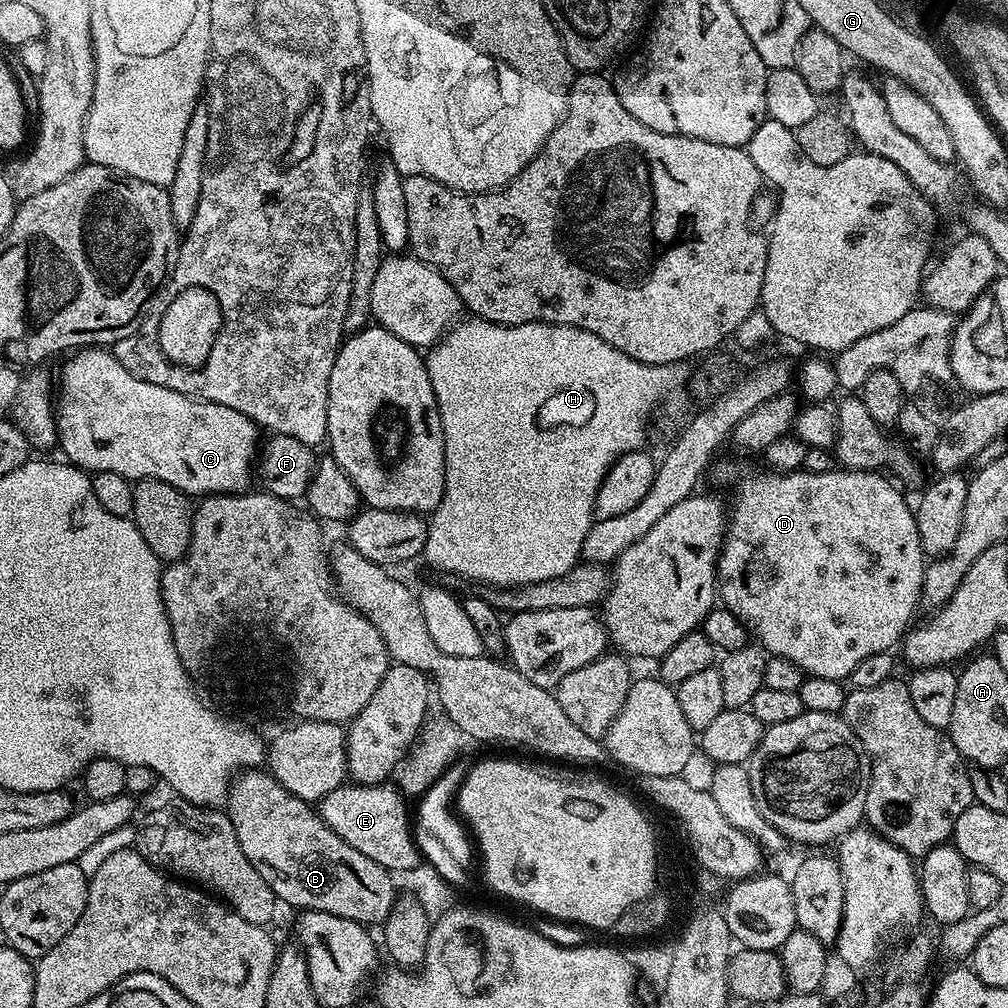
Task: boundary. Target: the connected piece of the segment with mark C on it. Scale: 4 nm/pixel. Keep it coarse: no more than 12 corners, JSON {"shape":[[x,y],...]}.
{"shape":[[81,348],[56,439],[89,474],[249,491],[262,432]]}

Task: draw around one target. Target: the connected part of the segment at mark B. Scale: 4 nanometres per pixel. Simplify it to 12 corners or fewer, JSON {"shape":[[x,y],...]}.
{"shape":[[271,773],[226,815],[283,905],[380,926],[393,873]]}

